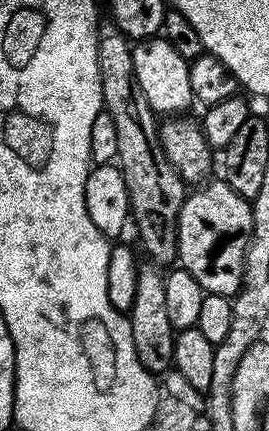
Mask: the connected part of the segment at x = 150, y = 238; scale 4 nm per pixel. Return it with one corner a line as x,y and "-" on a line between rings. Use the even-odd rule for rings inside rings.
103,18
98,25
96,45
102,105
116,124
116,165
122,170
124,185
128,185
132,227
138,230
138,239
151,264
173,264
178,258
178,214
186,200
188,184
178,176
158,140
160,123
140,89
140,81
136,81
133,52
131,40
114,24
114,20

